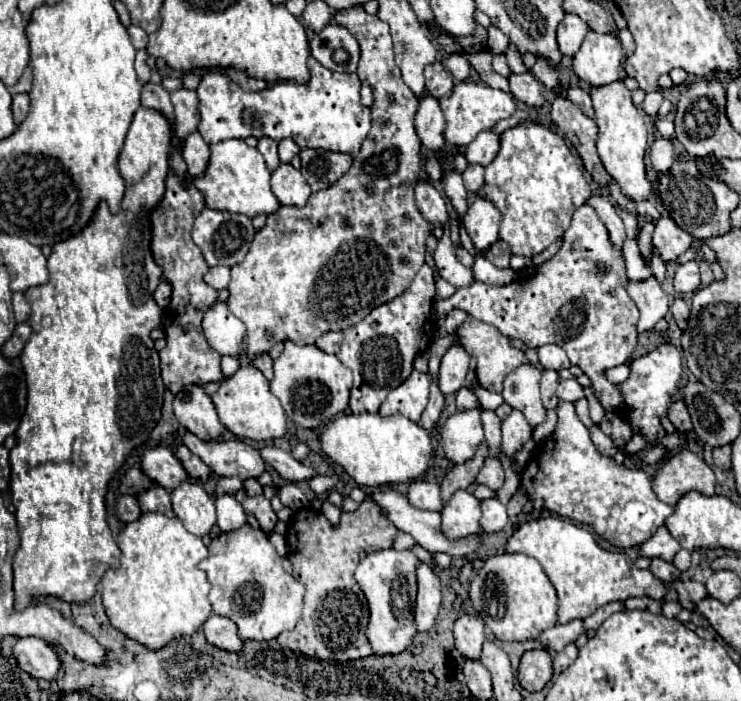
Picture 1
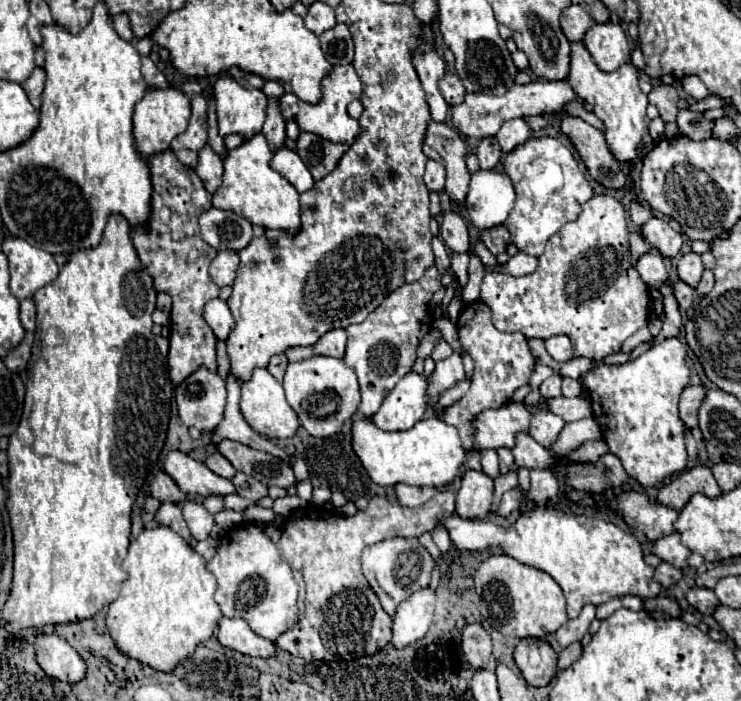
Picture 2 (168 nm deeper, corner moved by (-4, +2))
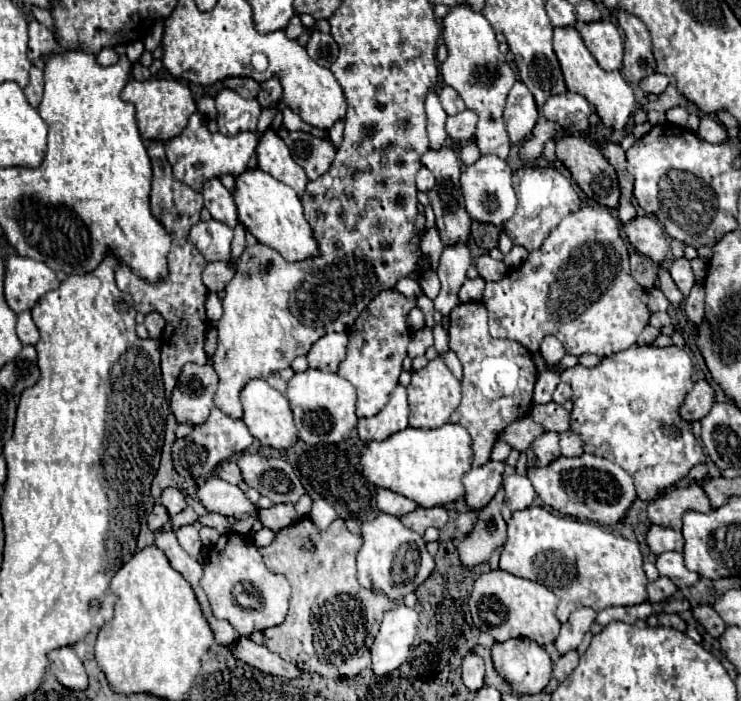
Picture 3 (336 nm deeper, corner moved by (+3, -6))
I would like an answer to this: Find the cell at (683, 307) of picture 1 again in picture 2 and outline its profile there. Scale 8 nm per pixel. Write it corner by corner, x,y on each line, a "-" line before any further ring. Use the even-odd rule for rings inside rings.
676,280
674,284
674,296
676,296
676,300
678,300
678,304
680,304
680,308
690,308
692,306
692,302
694,302
694,288
690,288
686,282
682,282
682,280

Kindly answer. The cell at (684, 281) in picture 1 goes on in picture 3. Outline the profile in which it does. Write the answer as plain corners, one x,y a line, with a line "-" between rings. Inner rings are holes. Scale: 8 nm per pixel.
679,258
679,260
675,260
675,262
671,264
669,272
671,272
675,284
679,286
679,290
687,296
689,290
693,288
693,284
695,284
695,274
693,274
693,270
691,270
689,260
687,260
687,258

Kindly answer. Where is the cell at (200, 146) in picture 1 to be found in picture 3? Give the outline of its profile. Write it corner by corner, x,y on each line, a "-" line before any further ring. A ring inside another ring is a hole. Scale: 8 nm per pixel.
219,178
205,180
201,194
205,198
205,208
211,212
215,220
221,220
229,226
237,226
237,208
233,196
227,188
223,188

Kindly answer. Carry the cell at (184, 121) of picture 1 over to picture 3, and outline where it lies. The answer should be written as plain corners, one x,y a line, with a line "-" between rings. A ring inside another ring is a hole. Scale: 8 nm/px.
195,112
191,118
189,118
189,124
187,128
171,138
167,144
165,144
165,154
167,154
167,160
173,168
173,176
175,180
191,186
193,190
201,190
203,182
209,180
209,178
215,178
215,176
221,176
221,174
241,174
245,168
247,168
247,162
249,158
253,156
255,148
257,148
257,136
253,132
239,132
237,136
223,136
223,134
211,134
201,118
199,112

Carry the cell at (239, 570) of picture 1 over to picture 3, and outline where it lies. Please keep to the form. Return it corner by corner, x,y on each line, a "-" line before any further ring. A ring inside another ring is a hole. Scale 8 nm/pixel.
237,532
223,534
211,548
203,570
205,574
201,578
201,588
209,598
213,614
221,620
227,620
241,636
251,636
257,630
263,632
283,624
291,588
285,576
271,572
263,564
259,548
249,538
239,536

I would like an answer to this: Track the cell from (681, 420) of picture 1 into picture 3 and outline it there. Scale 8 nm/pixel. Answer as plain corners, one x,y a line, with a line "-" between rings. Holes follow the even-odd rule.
699,380
693,390
685,396
685,402
681,406
681,416
683,420
687,422
695,422
695,420
701,420
713,406
715,402
715,394
713,394
713,388
705,382
705,380

